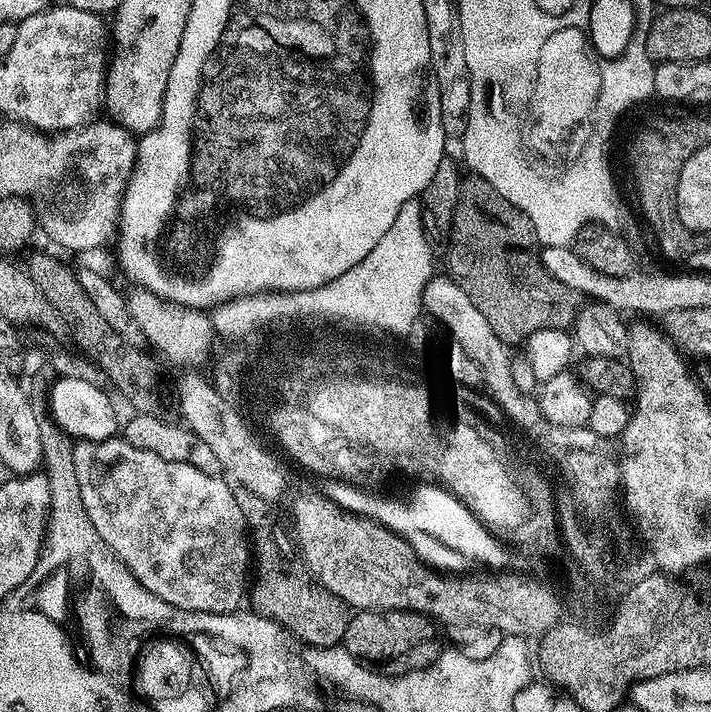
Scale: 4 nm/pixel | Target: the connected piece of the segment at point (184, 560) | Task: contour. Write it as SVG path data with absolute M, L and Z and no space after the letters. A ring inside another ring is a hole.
M122 438L83 440L77 443L74 447L74 474L78 474L78 490L82 490L82 506L86 506L86 514L90 514L90 522L94 522L94 530L98 530L98 538L102 538L102 542L106 542L106 546L114 550L114 554L124 563L126 570L130 570L130 574L134 574L134 578L143 588L150 590L150 594L162 598L162 602L170 602L170 606L178 606L178 610L214 614L235 613L243 605L240 604L243 600L245 603L246 589L250 584L249 537L246 535L242 510L238 510L236 492L223 475L207 476L202 474L202 470L194 470L194 466L186 462L166 462L166 458L158 458L158 454L150 454L147 450L138 450L138 446L130 446L130 442Z

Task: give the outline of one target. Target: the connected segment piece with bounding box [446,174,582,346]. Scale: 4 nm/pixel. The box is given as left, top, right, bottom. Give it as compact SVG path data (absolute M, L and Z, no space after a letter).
M468 174L460 181L458 206L454 210L452 230L448 233L446 249L448 248L447 275L454 283L466 292L467 297L477 306L479 313L486 318L494 334L508 346L527 341L530 334L538 330L551 328L571 329L582 312L582 297L578 290L565 286L563 282L554 279L540 262L539 255L532 256L528 251L537 247L538 241L530 222L490 182L481 176Z

